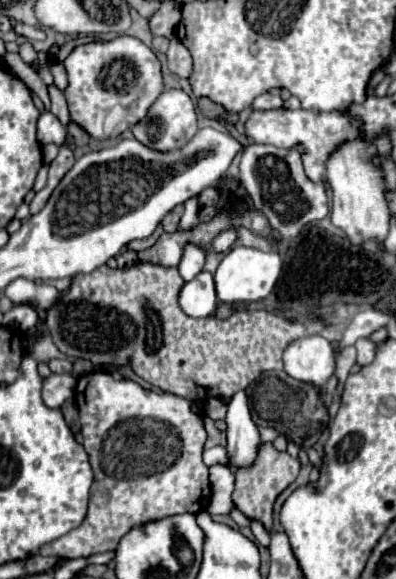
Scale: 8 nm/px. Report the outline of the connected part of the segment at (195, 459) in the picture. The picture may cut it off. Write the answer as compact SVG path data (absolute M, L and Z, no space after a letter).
M103 370L86 373L76 383L76 405L80 413L84 449L90 457L94 471L94 483L90 489L88 513L80 527L46 543L40 555L56 555L64 559L92 557L118 547L122 535L130 527L158 521L178 513L200 513L210 503L208 467L202 463L202 447L206 431L202 415L190 411L190 399L176 397L172 393L154 393L142 389L138 383L124 379L116 381L111 373Z

